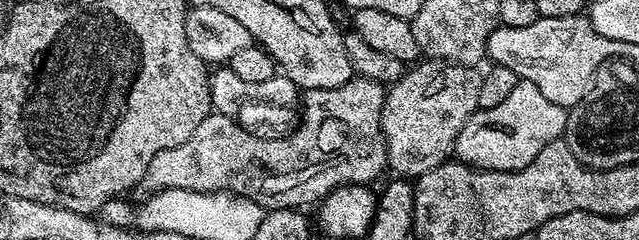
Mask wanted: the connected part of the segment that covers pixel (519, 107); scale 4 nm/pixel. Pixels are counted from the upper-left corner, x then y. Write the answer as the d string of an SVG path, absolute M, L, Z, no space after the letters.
M521 81L512 89L512 94L500 105L492 105L492 109L477 110L464 129L460 129L460 137L454 142L454 155L469 167L479 167L481 171L519 171L524 169L552 141L563 138L566 130L567 108L556 105L536 89L536 85Z

